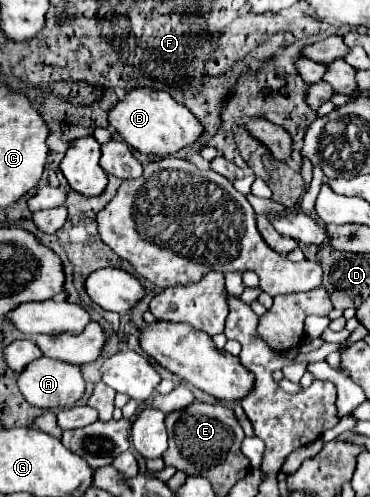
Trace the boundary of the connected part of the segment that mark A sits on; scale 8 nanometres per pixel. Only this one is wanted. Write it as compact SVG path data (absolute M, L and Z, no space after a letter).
M40 357L30 363L20 375L18 375L18 389L24 395L24 399L40 409L56 409L56 407L72 407L82 395L84 395L84 379L78 365L54 361L50 357Z

